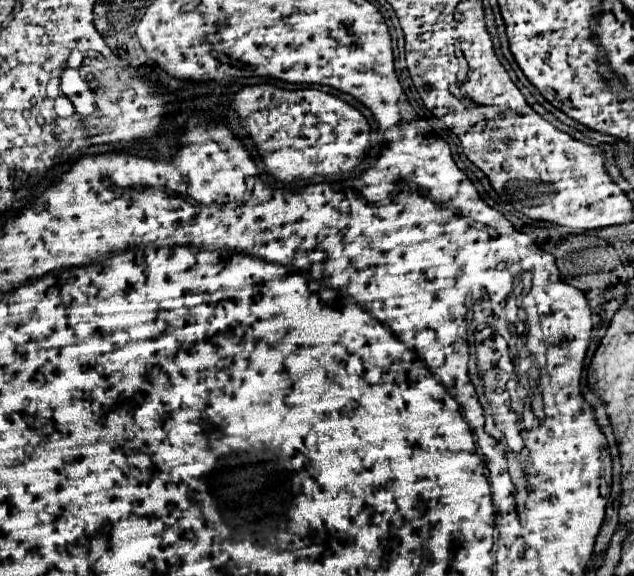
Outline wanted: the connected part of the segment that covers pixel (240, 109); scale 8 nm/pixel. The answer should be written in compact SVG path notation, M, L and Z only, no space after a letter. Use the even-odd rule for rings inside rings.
M275 85L243 87L233 99L233 109L239 113L241 125L249 129L249 137L255 141L269 175L273 175L283 183L291 183L297 179L311 179L315 175L325 177L335 173L349 173L355 167L359 167L369 145L371 129L367 119L349 103L319 89L285 91Z

